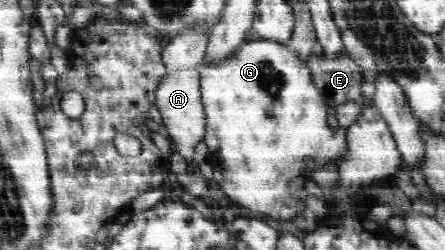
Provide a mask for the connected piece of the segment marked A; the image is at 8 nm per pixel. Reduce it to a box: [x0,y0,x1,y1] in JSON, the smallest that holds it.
[155,70,206,164]

